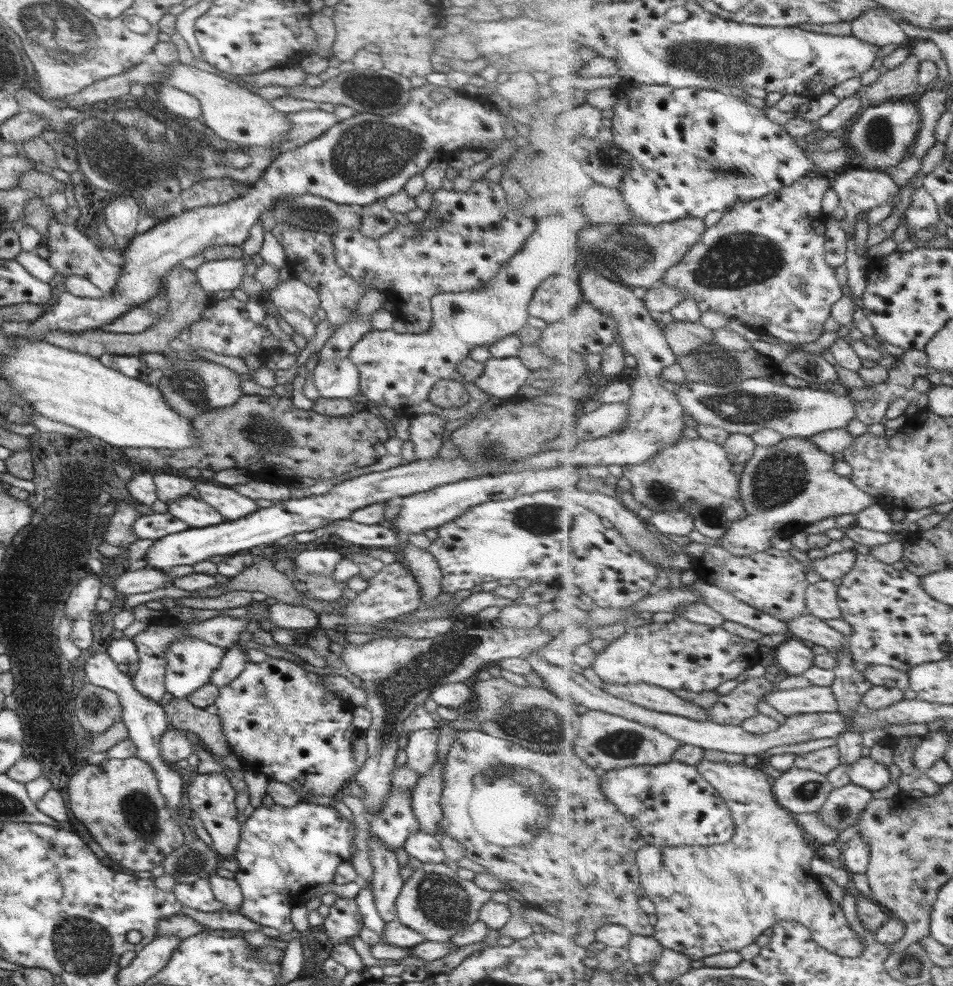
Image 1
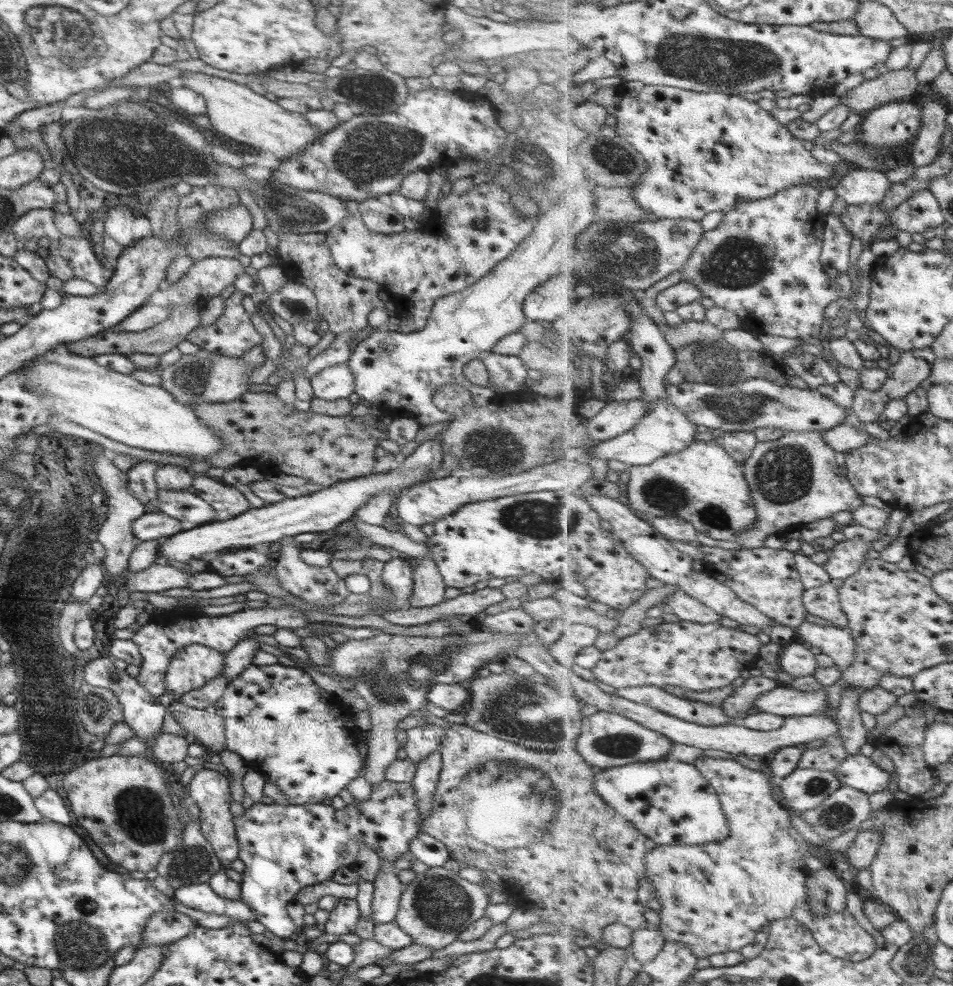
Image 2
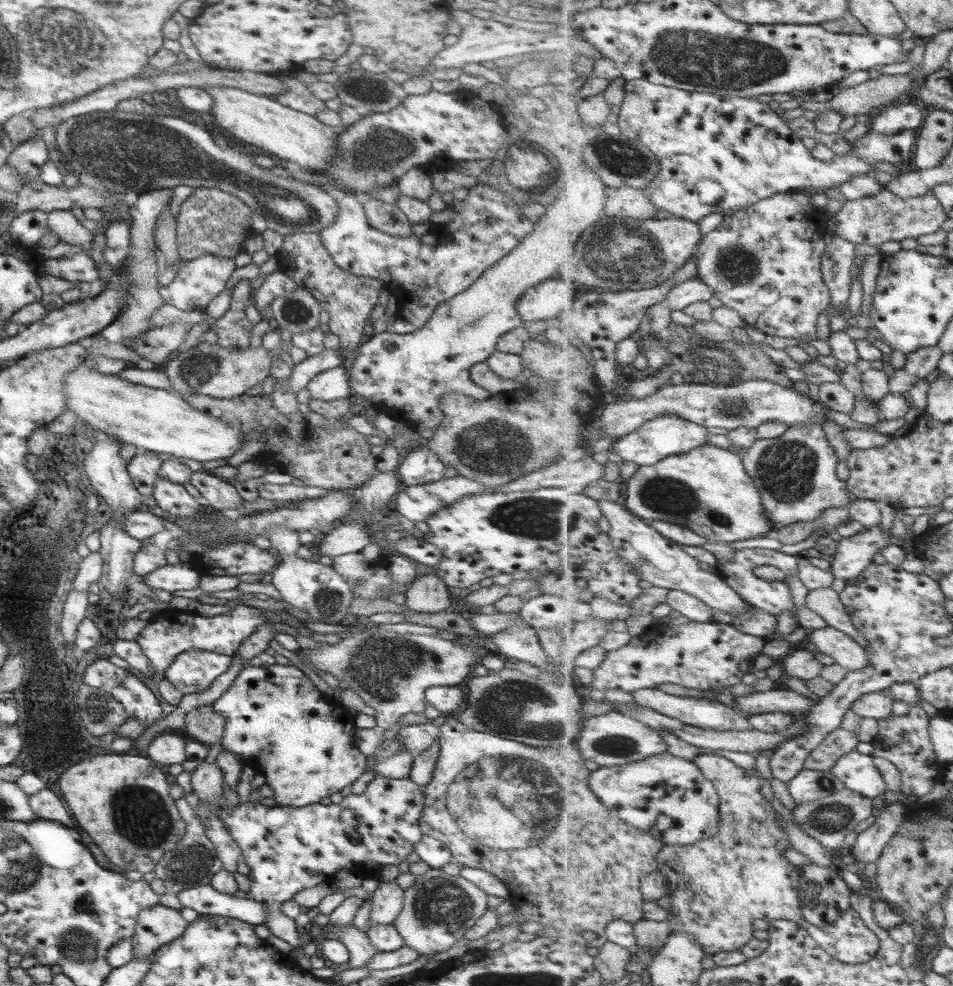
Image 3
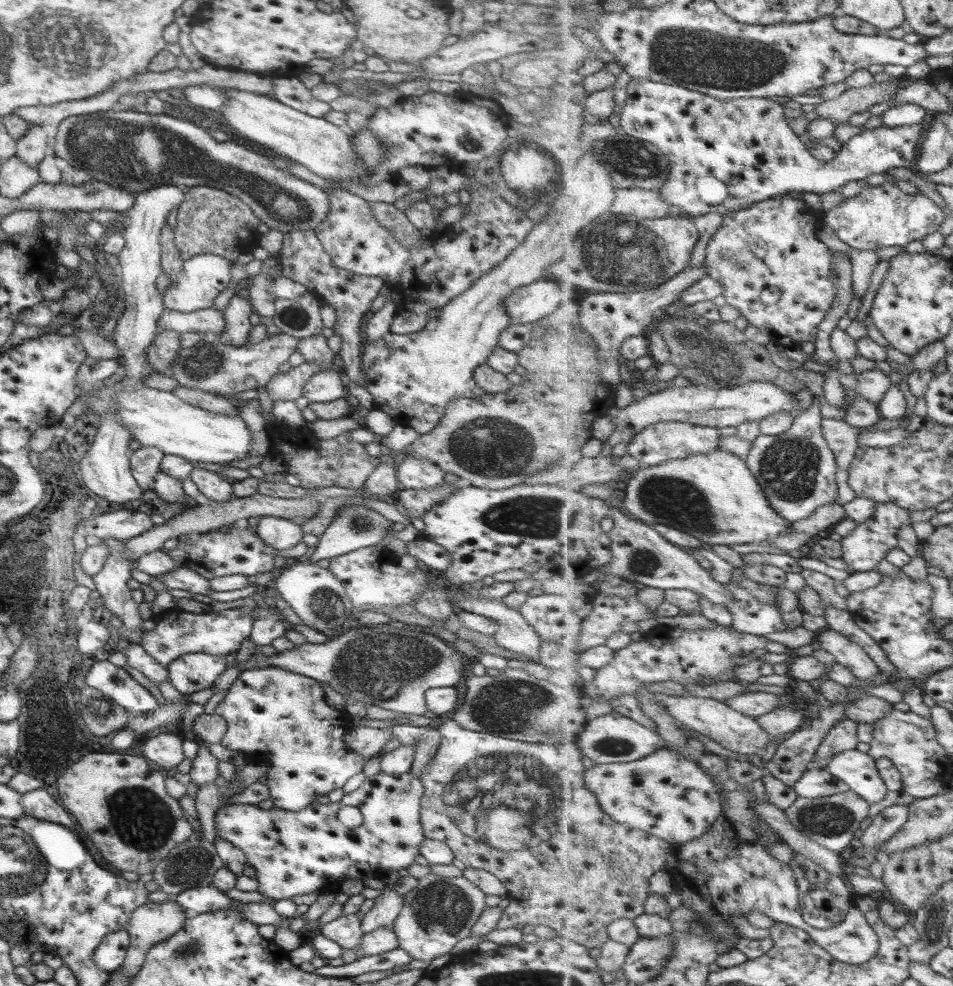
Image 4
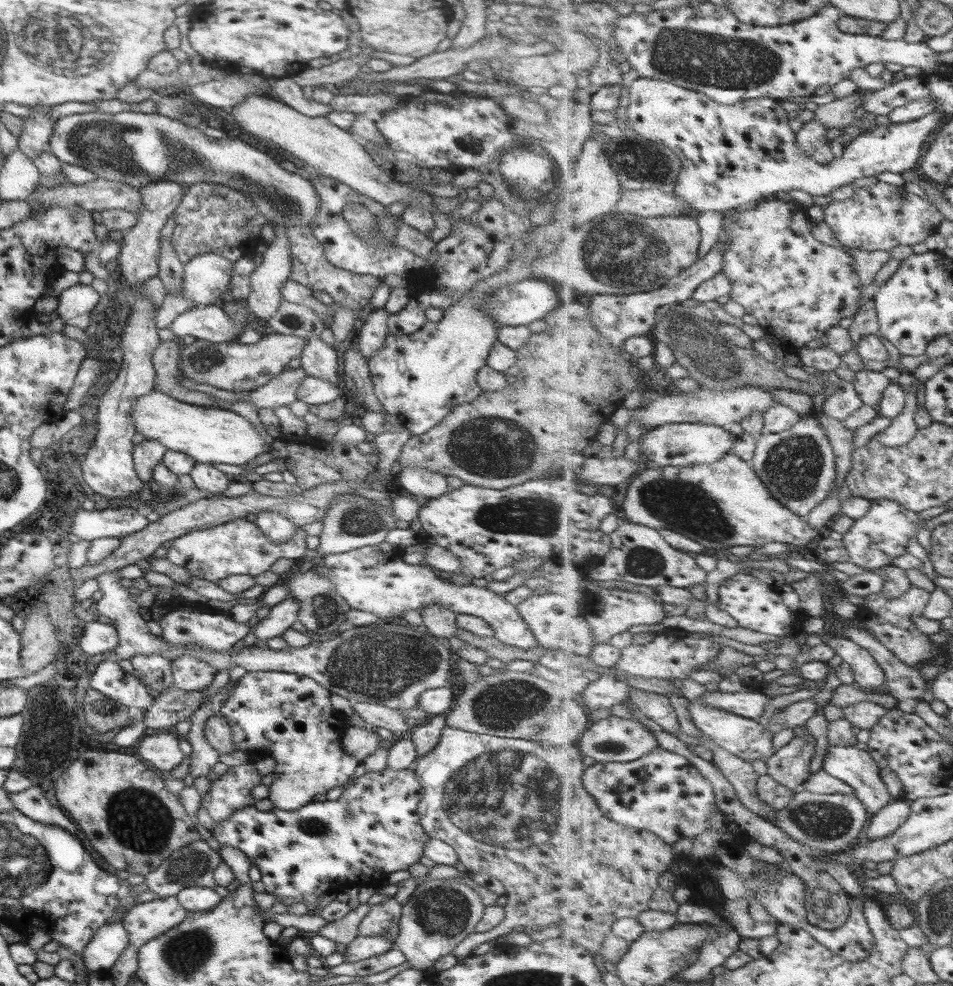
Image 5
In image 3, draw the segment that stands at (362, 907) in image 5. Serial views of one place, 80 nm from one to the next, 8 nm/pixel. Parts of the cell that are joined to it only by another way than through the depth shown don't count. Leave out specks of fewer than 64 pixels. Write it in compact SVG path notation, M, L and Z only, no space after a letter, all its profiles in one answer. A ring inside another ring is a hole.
M328 923L321 929L337 934L338 941L348 950L349 969L364 966L377 953L366 933L353 927L352 923L340 927Z

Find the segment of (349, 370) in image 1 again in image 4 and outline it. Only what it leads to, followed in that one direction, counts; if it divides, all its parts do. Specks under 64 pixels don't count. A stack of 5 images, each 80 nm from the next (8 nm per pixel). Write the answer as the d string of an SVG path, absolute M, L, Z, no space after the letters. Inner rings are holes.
M330 369L327 372L319 370L312 374L310 379L303 384L301 396L315 403L327 403L347 397L345 386L341 383L344 377L337 373L338 369Z

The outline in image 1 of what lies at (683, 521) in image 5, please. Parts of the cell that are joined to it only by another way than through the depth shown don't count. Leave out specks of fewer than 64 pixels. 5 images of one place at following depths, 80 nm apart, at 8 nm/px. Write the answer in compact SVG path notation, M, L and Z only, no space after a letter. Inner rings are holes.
M682 436L675 446L660 450L647 462L624 467L623 475L631 482L632 488L629 491L635 501L653 512L673 512L688 508L694 518L695 530L705 537L719 540L726 535L732 522L748 516L742 503L738 468L731 462L725 447L709 439L701 436L695 439Z

